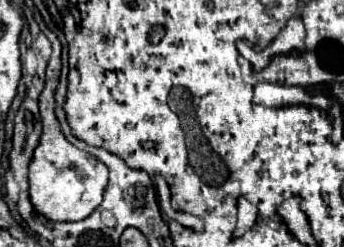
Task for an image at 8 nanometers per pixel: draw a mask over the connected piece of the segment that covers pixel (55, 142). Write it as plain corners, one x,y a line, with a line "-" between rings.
40,28
40,30
52,42
52,56
50,56
50,62
48,62
48,68
46,68
46,88
40,94
40,98
42,98
40,100
40,114
42,114
44,132
42,132
38,148
34,150
34,158
32,158
32,164
30,164
30,174
28,174
30,200
36,208
36,212
46,216
48,220
54,220
54,222
84,220
102,202
104,188
108,184
108,170
96,170
96,166
90,164
88,154
82,152
80,148
72,146
60,130
58,118
54,114
54,110
56,110
54,92
58,88
60,70
62,70
62,58
60,58
62,46
60,46
60,40
56,38
54,32
50,32
48,28

